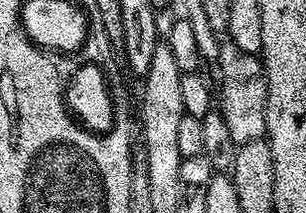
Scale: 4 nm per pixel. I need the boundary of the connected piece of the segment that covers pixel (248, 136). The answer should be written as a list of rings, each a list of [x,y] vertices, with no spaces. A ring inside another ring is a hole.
[[[227,40],[219,47],[217,69],[217,113],[225,120],[236,147],[263,138],[267,133],[267,81],[262,61],[249,52],[241,52],[241,48]]]

